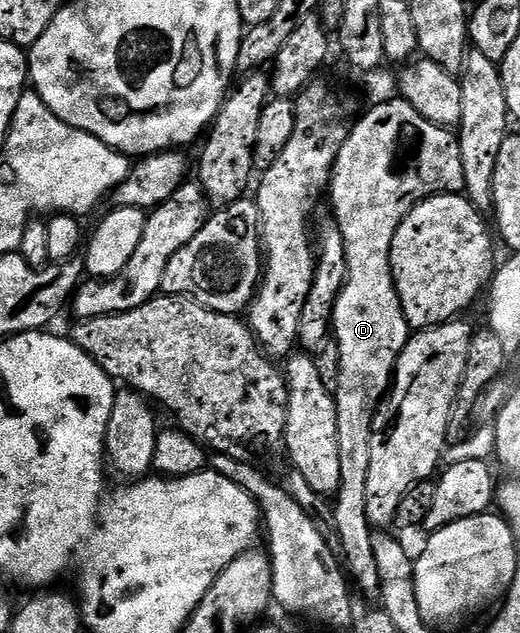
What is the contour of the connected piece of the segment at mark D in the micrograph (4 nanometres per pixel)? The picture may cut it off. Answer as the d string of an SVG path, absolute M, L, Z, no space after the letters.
M398 97L390 100L389 103L377 102L368 106L369 110L359 119L355 119L352 131L348 134L346 144L342 144L342 148L336 157L336 165L332 168L332 180L330 183L330 198L332 194L332 206L336 222L340 225L342 232L342 240L346 248L346 264L348 265L348 275L346 276L346 284L342 288L342 292L338 296L338 300L332 309L332 328L331 333L336 338L336 347L334 353L340 364L340 371L336 373L336 384L334 387L334 397L336 399L336 411L338 412L338 456L342 459L342 476L340 477L340 487L334 495L334 525L336 528L336 538L339 553L342 555L343 565L346 567L347 573L350 575L351 581L354 583L355 589L360 592L368 592L364 590L379 591L380 577L378 576L378 560L374 556L374 533L373 527L368 525L368 517L366 516L366 480L370 473L370 448L374 437L374 429L372 425L376 422L376 402L383 403L386 395L389 393L392 385L392 380L396 372L396 365L400 359L400 354L406 348L410 337L410 327L406 316L402 312L402 304L400 297L396 291L394 284L394 276L392 275L392 265L390 264L390 248L394 244L394 232L398 232L398 228L402 224L402 220L406 220L406 216L418 203L424 202L427 198L434 194L458 194L464 189L464 176L462 174L462 152L460 151L460 143L457 135L451 129L435 126L430 120L426 120L417 110L415 110L406 99Z

